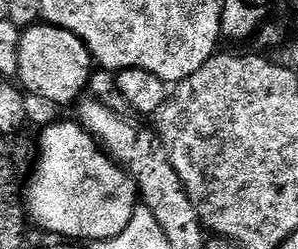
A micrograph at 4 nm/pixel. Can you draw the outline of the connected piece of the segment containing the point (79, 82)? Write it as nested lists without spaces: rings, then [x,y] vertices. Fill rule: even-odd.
[[[45,23],[21,30],[21,34],[17,75],[21,88],[27,94],[35,93],[54,105],[73,106],[83,96],[81,93],[90,81],[92,58],[88,47],[76,35],[72,35],[72,31],[64,31],[60,27]]]

